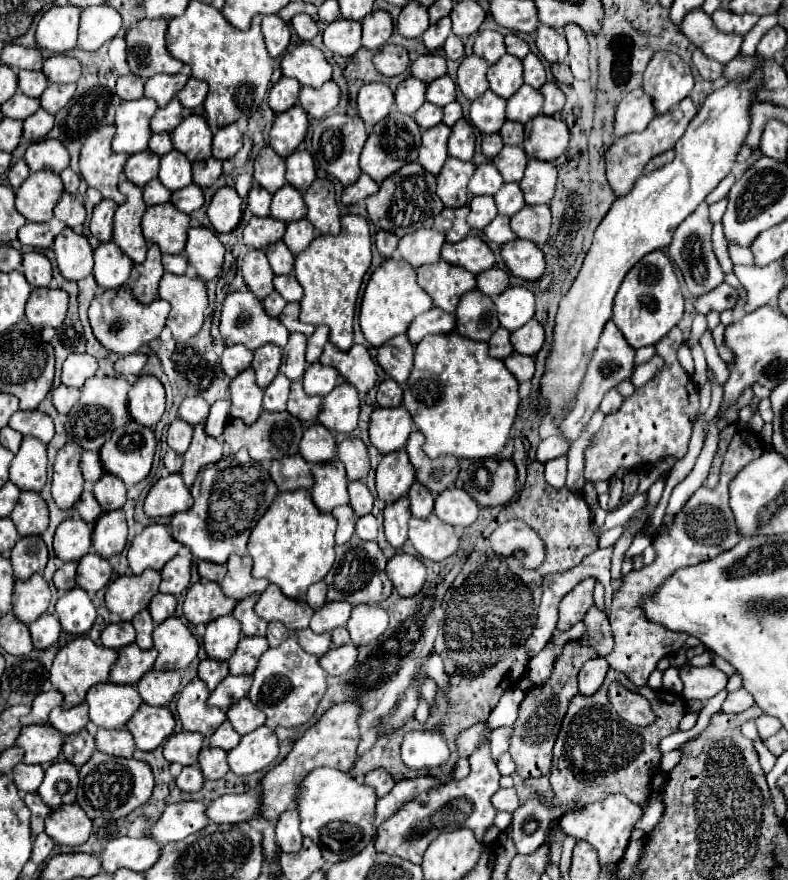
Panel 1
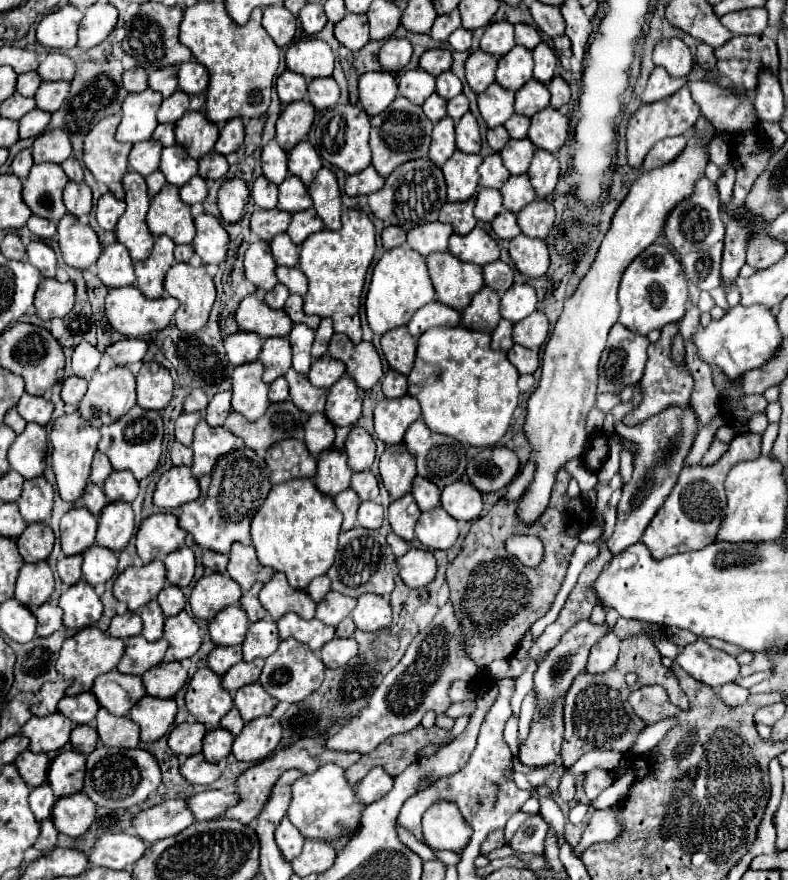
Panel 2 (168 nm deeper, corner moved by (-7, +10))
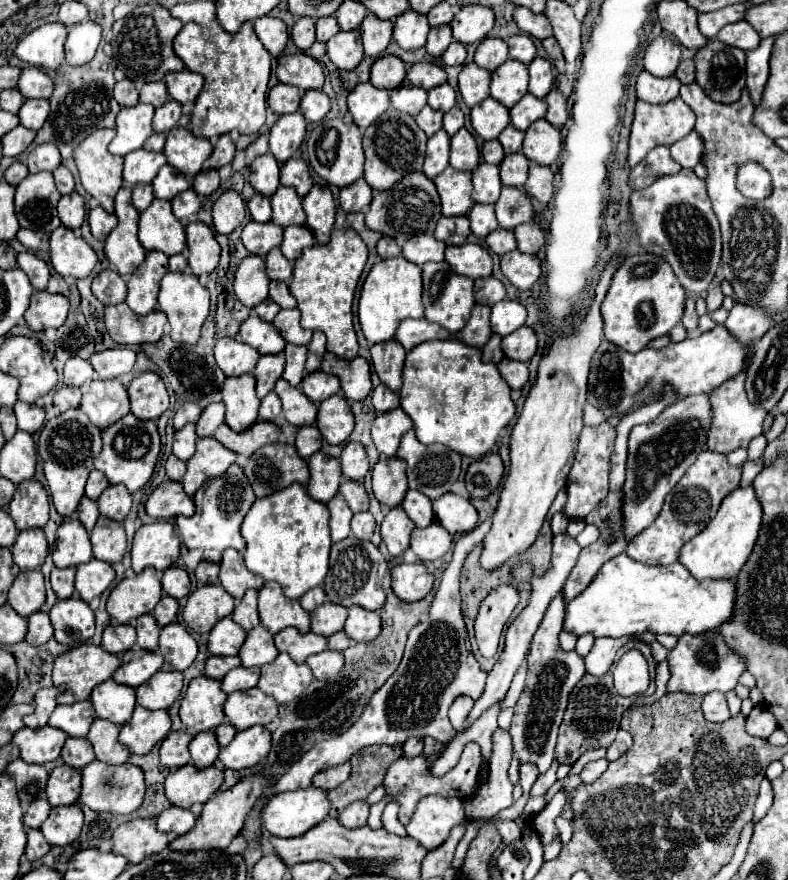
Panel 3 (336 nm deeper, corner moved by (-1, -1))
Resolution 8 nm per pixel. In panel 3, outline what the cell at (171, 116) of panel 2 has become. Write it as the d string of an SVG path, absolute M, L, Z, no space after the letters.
M166 101L162 107L156 109L154 119L152 119L152 131L154 133L168 133L170 129L174 129L178 125L180 119L180 103L176 101Z

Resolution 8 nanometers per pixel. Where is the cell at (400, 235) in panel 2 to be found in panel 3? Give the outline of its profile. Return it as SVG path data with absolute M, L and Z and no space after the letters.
M382 237L378 241L378 255L382 259L388 259L388 257L398 257L400 255L400 247L396 245L396 241L392 237Z

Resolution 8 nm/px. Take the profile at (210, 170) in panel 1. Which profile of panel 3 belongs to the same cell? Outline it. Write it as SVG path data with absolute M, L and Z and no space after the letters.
M204 167L196 177L194 177L194 183L192 183L192 189L198 193L198 195L210 195L218 189L220 185L220 177L218 177L218 171L212 169L212 167Z

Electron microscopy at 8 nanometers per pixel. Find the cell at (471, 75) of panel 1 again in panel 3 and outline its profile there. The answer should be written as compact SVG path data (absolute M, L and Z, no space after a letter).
M468 63L458 75L458 87L464 103L474 107L490 95L490 71L478 67L476 63Z

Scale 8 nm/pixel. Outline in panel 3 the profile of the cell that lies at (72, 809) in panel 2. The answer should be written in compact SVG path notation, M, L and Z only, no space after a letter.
M78 805L68 807L52 807L48 819L40 827L46 841L50 845L70 845L78 839L80 829L84 825L84 813Z

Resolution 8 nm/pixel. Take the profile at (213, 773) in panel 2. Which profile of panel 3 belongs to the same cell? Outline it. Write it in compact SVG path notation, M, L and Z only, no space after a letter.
M192 763L176 769L166 777L166 797L176 807L192 807L194 803L206 803L222 785L224 773L216 767L198 769Z

